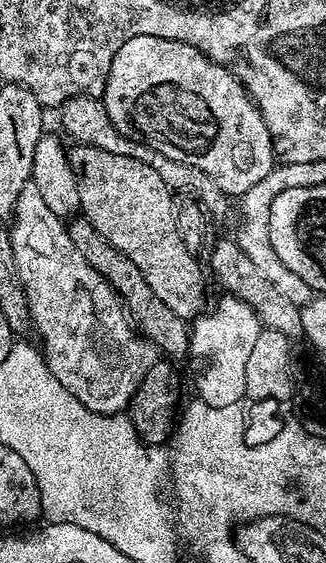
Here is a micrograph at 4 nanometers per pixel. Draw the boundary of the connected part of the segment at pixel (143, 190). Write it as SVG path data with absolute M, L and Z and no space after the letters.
M74 143L72 147L68 149L69 161L79 182L79 202L84 219L89 220L93 228L103 234L103 238L107 238L112 248L119 250L127 258L131 258L135 266L139 266L143 278L147 278L147 286L155 290L158 298L174 314L179 314L179 318L187 322L202 315L206 307L205 276L197 265L198 257L187 250L180 237L177 225L178 201L167 182L163 182L163 178L159 178L159 173L151 170L147 162L139 162L123 154L107 154L107 150L99 150L86 144Z

